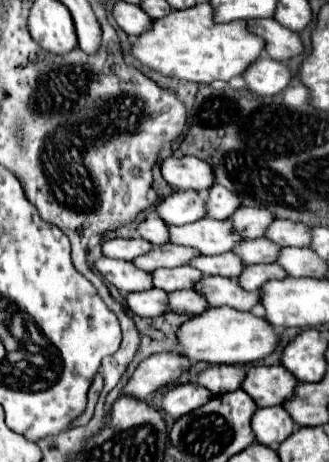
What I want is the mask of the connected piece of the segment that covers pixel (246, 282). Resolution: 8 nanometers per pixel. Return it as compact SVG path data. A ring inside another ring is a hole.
M252 264L242 270L238 282L246 290L258 290L264 282L274 278L284 278L284 276L286 276L284 270L280 270L280 266L276 264Z

